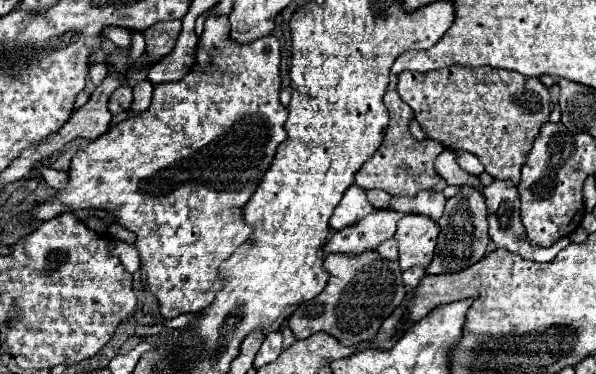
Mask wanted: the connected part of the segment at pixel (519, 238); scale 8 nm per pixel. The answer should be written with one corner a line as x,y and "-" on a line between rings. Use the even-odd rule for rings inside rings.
493,180
489,186
483,188
483,196
485,196
485,204
487,204
489,236
497,248
505,248
509,252
515,252
515,254
527,258
527,260
551,262
559,250
569,246
569,242
571,242
569,238
557,240
553,246
549,246
549,250
535,250
527,244
527,234
523,232
523,224
521,224
521,216
519,216
519,192
517,192
517,186
511,184
511,180

